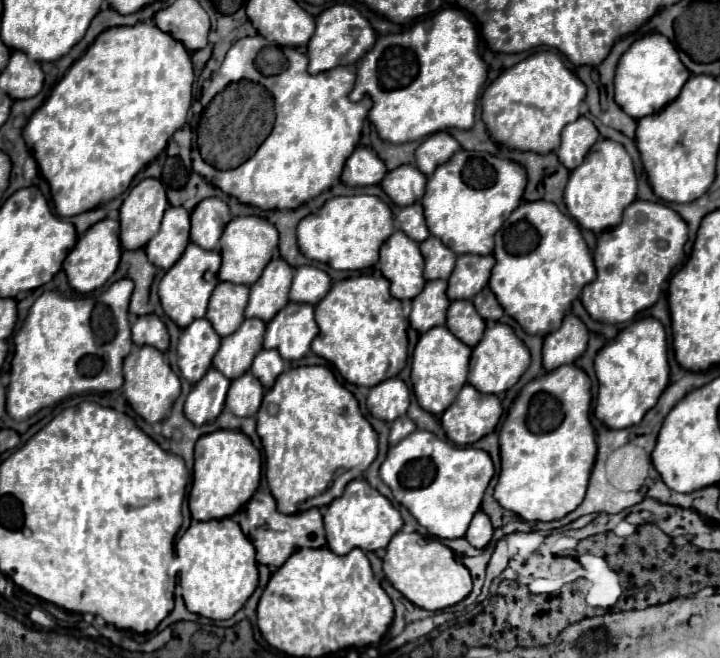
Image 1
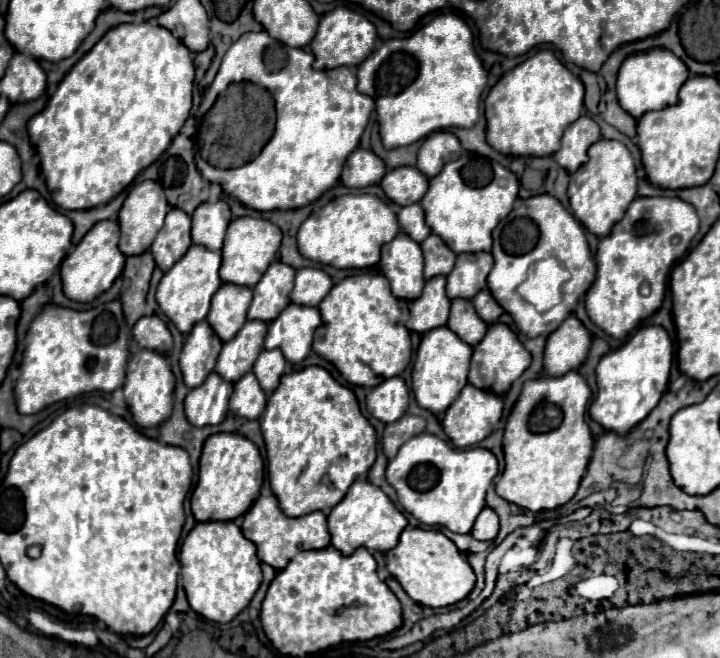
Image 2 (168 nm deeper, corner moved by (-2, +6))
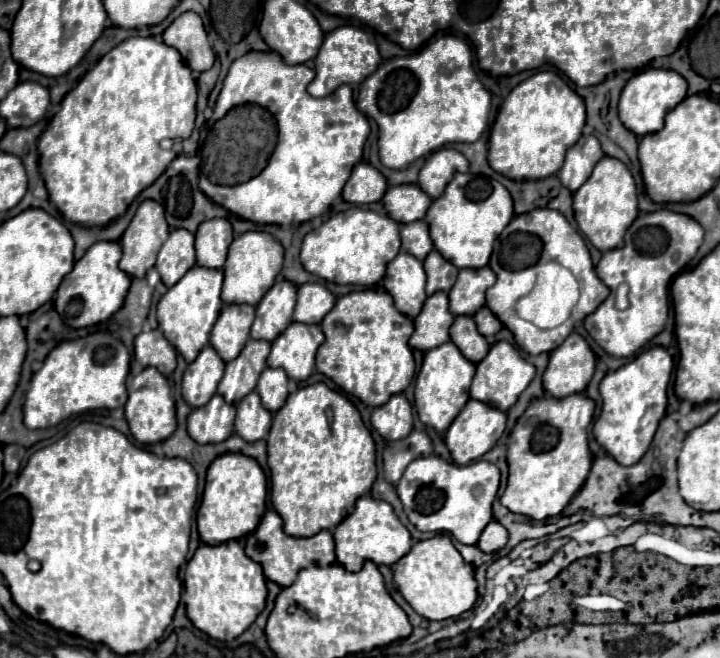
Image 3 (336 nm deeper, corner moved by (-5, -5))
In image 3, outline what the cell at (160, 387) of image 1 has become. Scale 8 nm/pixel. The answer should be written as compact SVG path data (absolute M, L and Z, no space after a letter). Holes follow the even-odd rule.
M149 366L129 382L129 400L125 404L125 418L129 422L133 438L141 444L167 440L175 432L177 420L175 420L175 402L171 396L171 386L169 380L157 368Z

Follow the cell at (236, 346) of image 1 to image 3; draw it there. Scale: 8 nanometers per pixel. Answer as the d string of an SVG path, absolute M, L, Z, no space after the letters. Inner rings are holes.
M249 340L241 354L225 364L225 374L219 382L217 392L229 402L237 404L247 392L251 392L265 368L271 344L267 340Z

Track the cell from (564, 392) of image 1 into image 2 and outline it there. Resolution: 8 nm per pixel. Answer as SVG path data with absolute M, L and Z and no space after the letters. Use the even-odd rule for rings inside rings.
M578 371L524 383L504 429L506 467L496 483L496 493L502 499L530 511L542 511L556 509L576 495L594 447L590 427L584 421L590 395L588 383Z

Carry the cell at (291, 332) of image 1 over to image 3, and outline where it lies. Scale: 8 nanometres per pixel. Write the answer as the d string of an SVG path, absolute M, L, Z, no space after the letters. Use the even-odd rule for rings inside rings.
M291 322L273 344L267 366L283 368L291 380L305 380L315 366L315 352L325 340L321 326Z

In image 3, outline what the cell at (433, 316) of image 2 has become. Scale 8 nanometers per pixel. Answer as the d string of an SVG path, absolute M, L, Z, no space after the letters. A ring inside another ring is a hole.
M435 292L423 304L423 310L415 318L415 332L409 338L411 348L431 350L439 344L449 342L449 328L455 316L449 312L449 300L445 292Z

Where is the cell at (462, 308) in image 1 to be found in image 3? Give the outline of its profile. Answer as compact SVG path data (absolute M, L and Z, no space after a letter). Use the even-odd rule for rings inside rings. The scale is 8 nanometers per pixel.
M457 316L455 318L455 322L451 326L451 340L463 352L463 356L475 364L479 360L483 360L483 356L489 350L485 336L479 334L471 316Z

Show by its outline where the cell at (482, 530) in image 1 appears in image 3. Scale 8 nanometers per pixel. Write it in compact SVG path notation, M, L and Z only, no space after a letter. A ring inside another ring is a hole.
M491 520L491 522L485 526L485 530L483 530L477 546L479 546L483 552L497 552L497 550L501 550L501 548L507 544L507 536L509 536L507 530L505 530L497 520Z

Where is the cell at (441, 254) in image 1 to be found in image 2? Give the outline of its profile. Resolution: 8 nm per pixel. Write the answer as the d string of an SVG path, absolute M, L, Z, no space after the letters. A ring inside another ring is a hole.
M434 233L430 237L426 237L420 243L422 251L424 251L424 277L432 279L436 275L448 275L452 271L452 265L456 261L456 253L452 253L442 241L440 237L436 237Z

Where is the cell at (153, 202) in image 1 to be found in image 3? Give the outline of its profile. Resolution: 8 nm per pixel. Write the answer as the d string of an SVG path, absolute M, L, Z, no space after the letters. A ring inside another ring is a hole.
M143 200L123 232L119 244L123 248L123 258L119 268L123 272L143 278L149 268L153 268L157 260L157 252L167 240L169 226L165 220L163 206L155 200Z

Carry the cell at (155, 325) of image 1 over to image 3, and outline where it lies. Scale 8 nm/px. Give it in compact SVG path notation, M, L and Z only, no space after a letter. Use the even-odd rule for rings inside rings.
M159 328L141 332L135 338L135 360L141 366L159 368L159 372L163 372L165 376L171 376L177 364L173 344L163 336Z

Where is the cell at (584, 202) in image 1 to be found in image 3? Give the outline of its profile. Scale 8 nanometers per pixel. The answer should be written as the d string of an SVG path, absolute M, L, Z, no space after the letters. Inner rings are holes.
M603 156L593 168L589 180L573 194L573 210L575 210L575 220L579 224L579 230L587 236L587 240L597 250L607 252L607 250L621 248L627 228L639 214L635 180L627 170L627 166L617 158Z

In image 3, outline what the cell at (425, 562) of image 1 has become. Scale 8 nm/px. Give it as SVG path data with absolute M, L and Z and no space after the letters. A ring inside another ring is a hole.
M447 534L415 542L413 548L391 566L393 580L411 604L411 608L427 620L447 620L471 610L477 600L475 568L467 564Z

